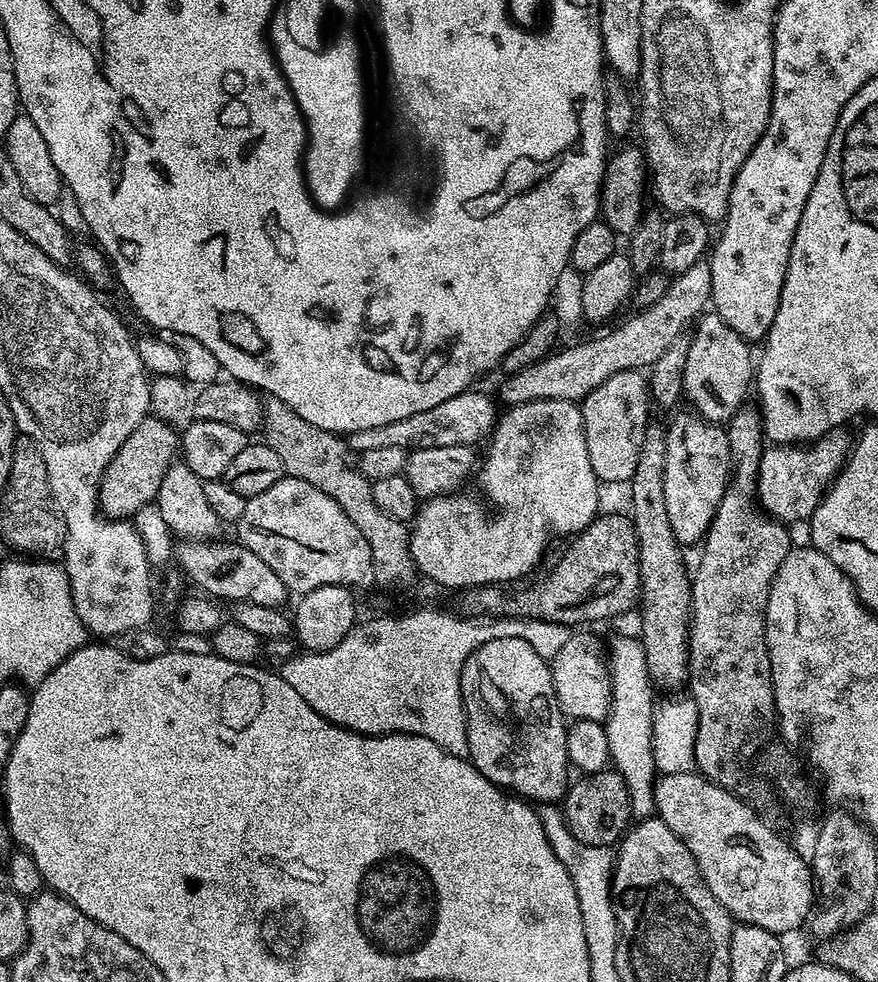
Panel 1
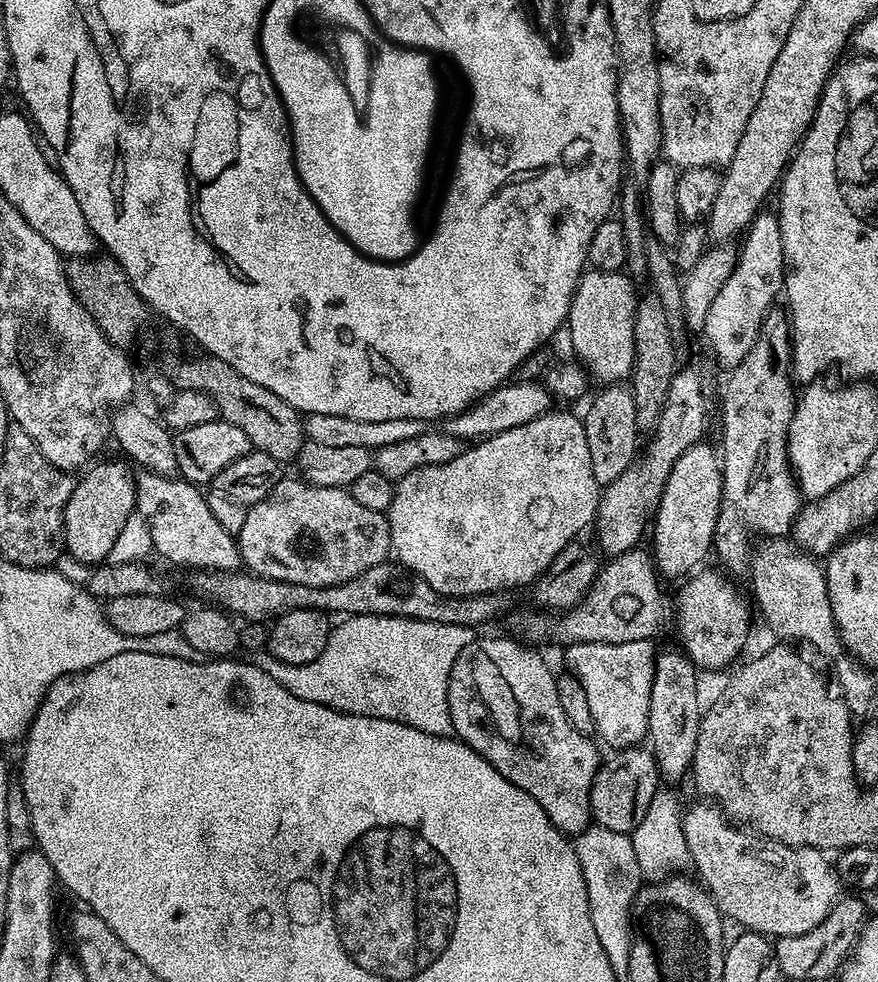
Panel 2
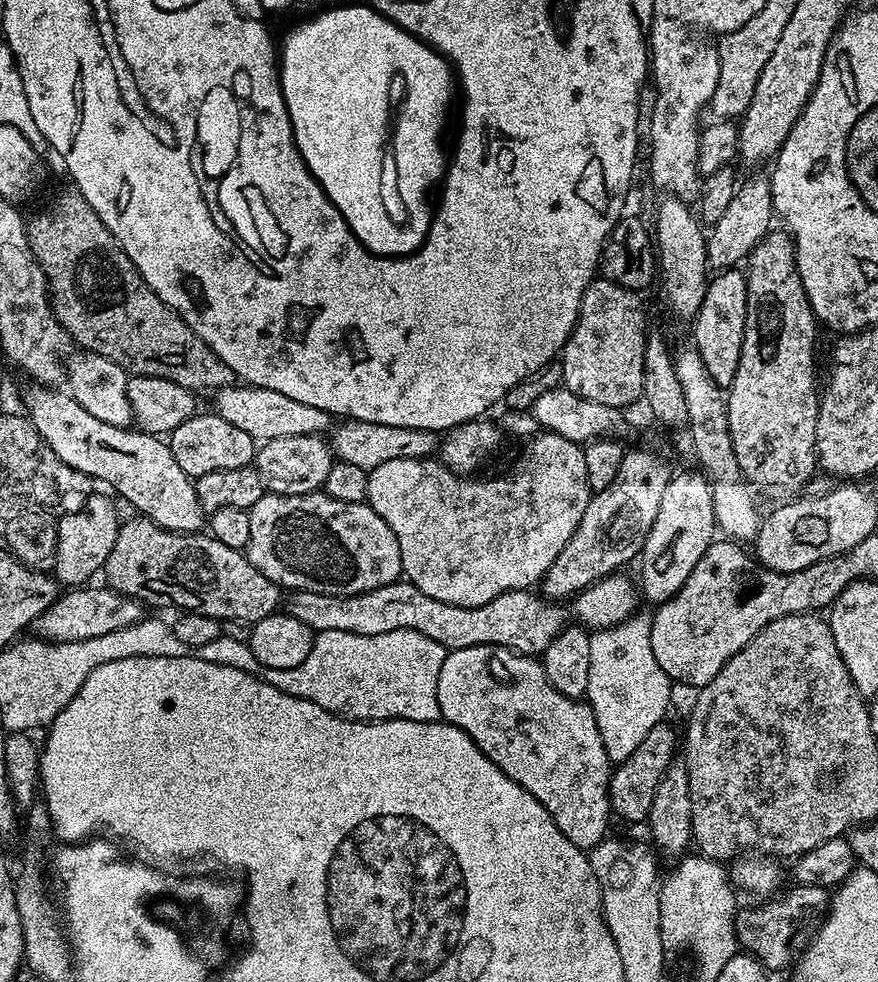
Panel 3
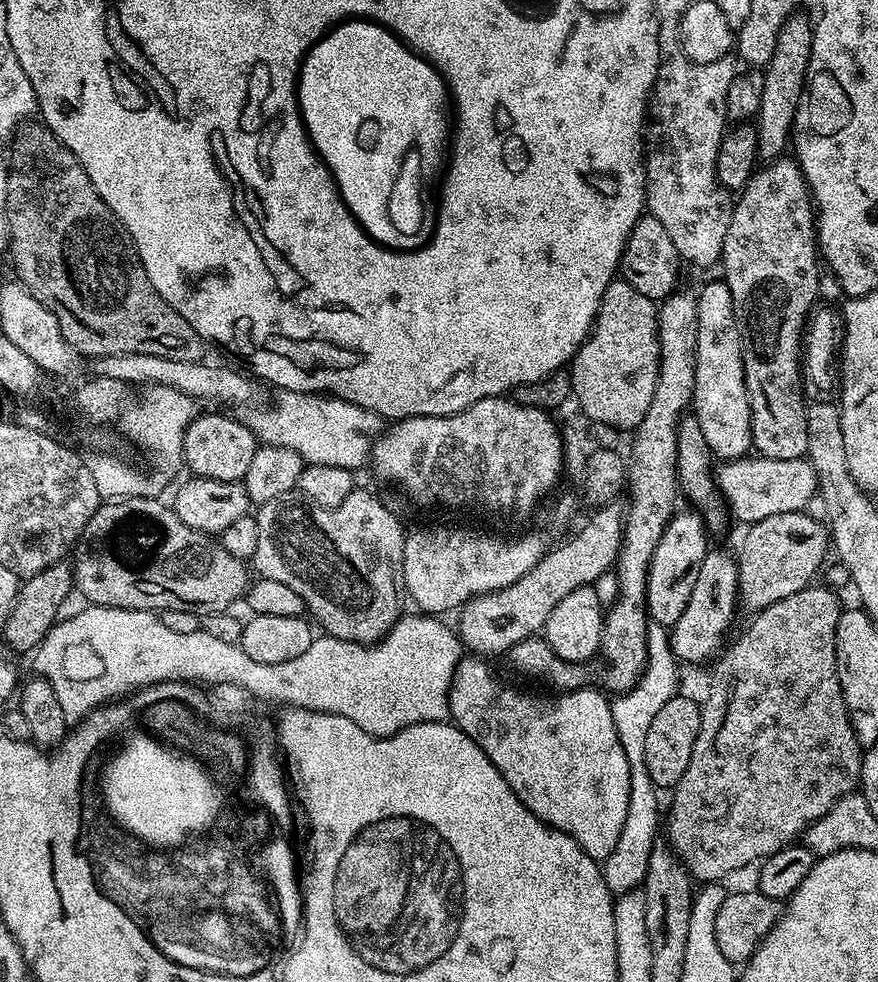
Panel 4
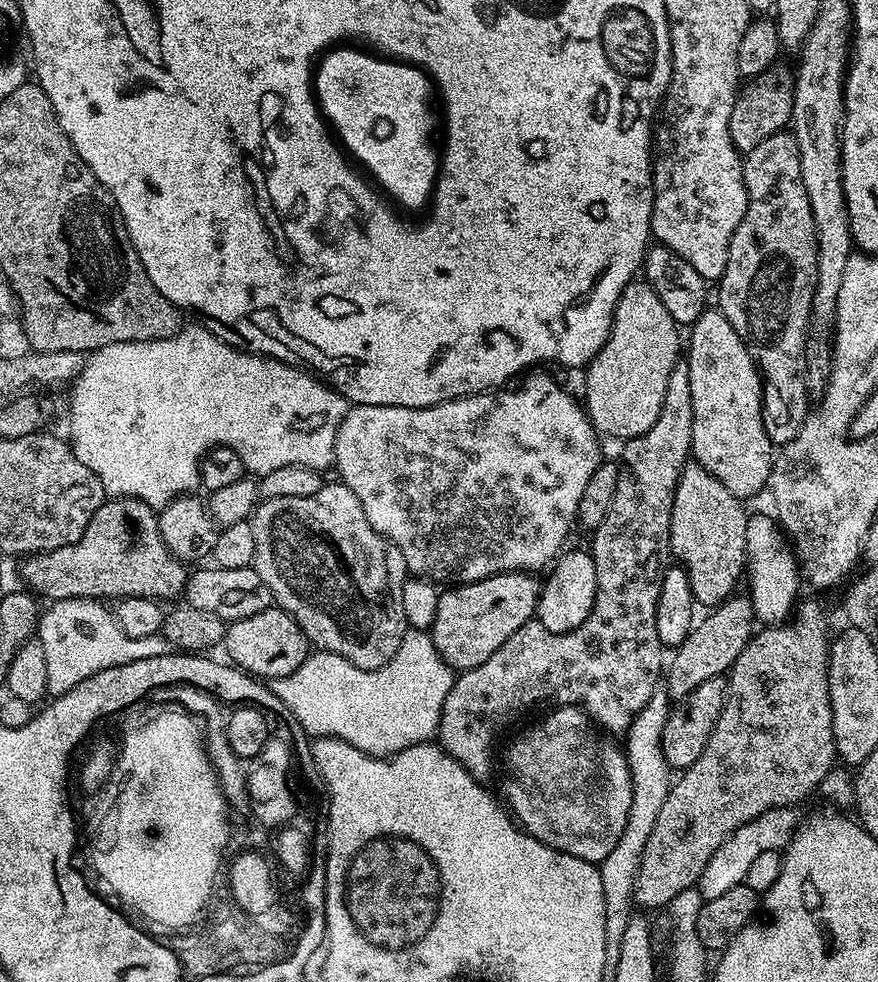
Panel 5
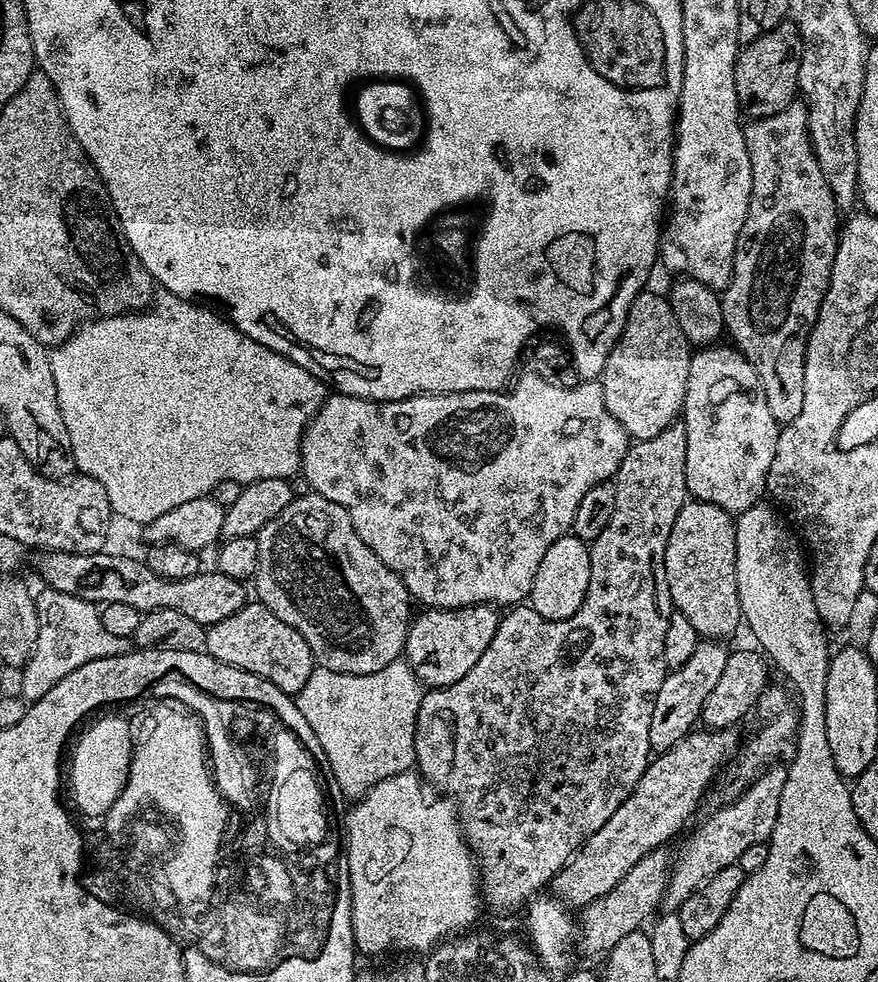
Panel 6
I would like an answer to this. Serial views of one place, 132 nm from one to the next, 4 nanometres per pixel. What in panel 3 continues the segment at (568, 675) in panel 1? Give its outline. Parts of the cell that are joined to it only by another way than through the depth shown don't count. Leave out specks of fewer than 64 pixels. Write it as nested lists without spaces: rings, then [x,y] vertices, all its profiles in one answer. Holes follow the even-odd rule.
[[[637,611],[621,624],[613,628],[601,628],[590,635],[590,682],[586,703],[592,707],[594,722],[598,722],[598,734],[602,734],[602,746],[606,746],[606,754],[613,765],[619,766],[638,750],[638,745],[665,719],[668,703],[672,700],[673,681],[658,666],[658,658],[654,658],[652,649],[652,616]]]

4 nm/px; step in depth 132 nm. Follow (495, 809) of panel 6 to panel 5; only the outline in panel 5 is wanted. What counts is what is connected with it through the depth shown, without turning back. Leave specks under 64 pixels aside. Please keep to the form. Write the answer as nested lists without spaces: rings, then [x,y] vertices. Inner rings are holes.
[[[681,358],[676,361],[674,370],[670,370],[670,382],[666,382],[666,398],[662,402],[662,414],[658,414],[658,422],[654,422],[646,434],[623,445],[624,453],[618,457],[620,473],[618,490],[614,490],[614,502],[610,502],[610,510],[606,518],[602,518],[602,526],[591,533],[590,551],[596,571],[596,597],[590,618],[586,618],[586,622],[582,622],[582,626],[572,632],[551,632],[533,618],[526,626],[514,630],[514,634],[510,634],[510,638],[506,638],[506,642],[502,642],[502,646],[498,646],[498,650],[494,650],[494,654],[482,662],[482,666],[463,669],[453,679],[450,694],[446,694],[446,702],[442,706],[438,743],[475,780],[487,781],[487,776],[492,772],[492,743],[496,735],[519,712],[535,704],[557,700],[555,703],[560,706],[579,705],[605,733],[624,734],[642,706],[646,706],[646,702],[650,702],[652,695],[658,691],[659,684],[656,683],[662,680],[666,649],[658,638],[656,625],[656,603],[662,575],[662,563],[656,552],[669,551],[670,514],[680,472],[690,460],[693,426],[690,370],[687,359]]]

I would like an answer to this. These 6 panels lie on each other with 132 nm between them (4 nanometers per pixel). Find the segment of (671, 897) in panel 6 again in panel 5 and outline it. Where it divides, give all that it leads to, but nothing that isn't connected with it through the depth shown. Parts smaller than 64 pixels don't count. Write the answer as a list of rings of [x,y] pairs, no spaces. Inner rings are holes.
[[[796,806],[768,808],[758,818],[746,822],[746,826],[734,830],[734,834],[730,834],[730,838],[726,838],[726,842],[722,842],[718,850],[714,850],[714,858],[710,858],[710,862],[706,862],[706,870],[702,870],[698,885],[702,900],[718,898],[726,894],[726,890],[744,883],[750,866],[760,855],[766,854],[766,850],[783,853],[788,843],[791,842],[792,835],[802,823],[800,810]]]

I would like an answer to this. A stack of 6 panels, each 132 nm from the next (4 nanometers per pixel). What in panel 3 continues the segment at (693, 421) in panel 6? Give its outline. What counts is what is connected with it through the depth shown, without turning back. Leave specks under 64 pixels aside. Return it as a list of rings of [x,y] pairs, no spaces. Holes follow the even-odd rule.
[[[720,270],[709,279],[706,298],[702,298],[702,306],[691,325],[692,334],[696,338],[694,347],[706,364],[710,378],[718,386],[732,383],[738,370],[738,358],[742,354],[748,277],[743,271],[736,271],[740,270]]]

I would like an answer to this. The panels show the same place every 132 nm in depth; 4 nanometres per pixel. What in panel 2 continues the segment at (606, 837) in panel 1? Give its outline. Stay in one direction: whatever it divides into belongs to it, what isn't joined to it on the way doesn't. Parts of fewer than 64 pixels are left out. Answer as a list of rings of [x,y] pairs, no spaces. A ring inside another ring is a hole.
[[[647,747],[622,748],[605,759],[590,786],[590,810],[592,819],[606,830],[618,830],[631,834],[642,822],[646,810],[650,810],[650,798],[661,785],[660,771]]]

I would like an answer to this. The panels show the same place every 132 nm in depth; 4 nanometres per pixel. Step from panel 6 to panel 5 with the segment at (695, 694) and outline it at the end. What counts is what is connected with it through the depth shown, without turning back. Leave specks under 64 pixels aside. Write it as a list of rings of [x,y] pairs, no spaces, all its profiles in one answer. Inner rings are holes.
[[[733,594],[721,604],[715,605],[704,621],[693,623],[690,634],[671,653],[670,663],[666,668],[666,691],[669,697],[683,698],[689,696],[702,682],[710,682],[710,678],[724,676],[742,654],[754,635],[754,613],[751,599],[747,595]]]

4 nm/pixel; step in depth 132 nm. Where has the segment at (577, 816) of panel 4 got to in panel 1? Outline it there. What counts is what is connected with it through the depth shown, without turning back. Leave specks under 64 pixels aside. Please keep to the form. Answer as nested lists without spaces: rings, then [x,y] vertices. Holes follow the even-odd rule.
[[[494,638],[478,646],[478,650],[474,650],[470,658],[466,658],[462,666],[460,693],[468,731],[467,759],[471,760],[474,767],[487,780],[525,801],[540,800],[541,805],[563,801],[564,794],[570,787],[570,765],[566,754],[568,724],[564,713],[560,711],[549,661],[542,659],[534,646],[530,646],[530,642],[522,638]]]

